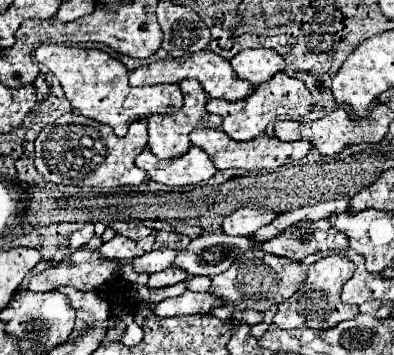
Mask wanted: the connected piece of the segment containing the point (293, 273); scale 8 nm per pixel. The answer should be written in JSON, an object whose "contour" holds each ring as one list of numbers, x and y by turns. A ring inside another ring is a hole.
{"contour":[[261,249,247,253,243,257,243,261,237,261,227,271,213,277,213,285,211,285,209,293,225,299,225,305,221,309,215,309,213,315,217,315,219,319,229,319,233,309,267,311,271,305,281,303,287,297,291,297,295,293,295,289,299,289,299,285,305,281,305,277,307,277,307,269,301,261,281,259,281,257,269,255]]}

